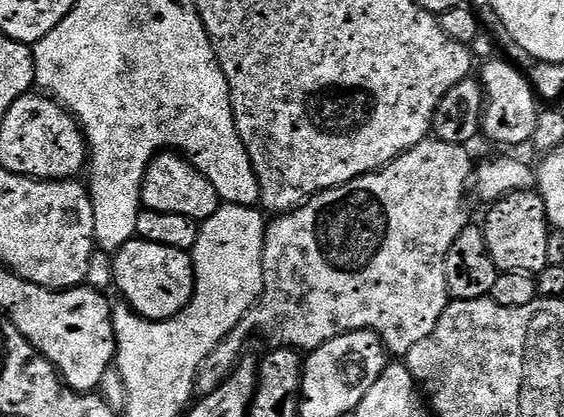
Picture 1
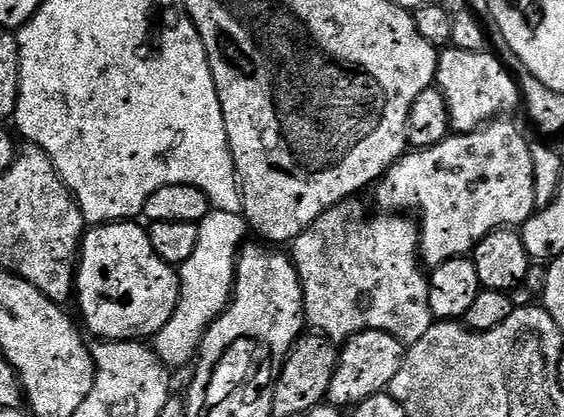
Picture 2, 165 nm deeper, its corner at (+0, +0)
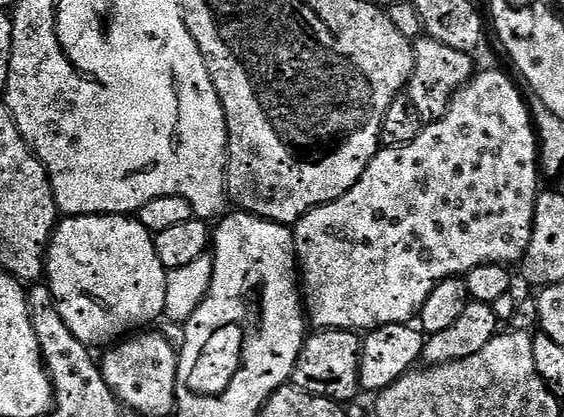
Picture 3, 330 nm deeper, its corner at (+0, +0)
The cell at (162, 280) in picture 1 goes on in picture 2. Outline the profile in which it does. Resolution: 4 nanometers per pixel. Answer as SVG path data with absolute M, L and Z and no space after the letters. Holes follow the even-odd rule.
M117 222L114 224L98 224L89 227L84 233L84 243L80 246L80 259L76 265L76 291L74 293L75 303L80 303L80 312L84 315L82 324L89 333L93 332L96 338L101 341L108 340L137 340L147 341L149 338L155 338L162 330L162 326L166 326L166 322L170 322L170 318L174 314L174 310L180 301L180 277L177 269L171 264L167 264L162 258L158 258L158 254L154 250L154 246L150 246L150 238L147 231L143 227L139 228L136 222Z

